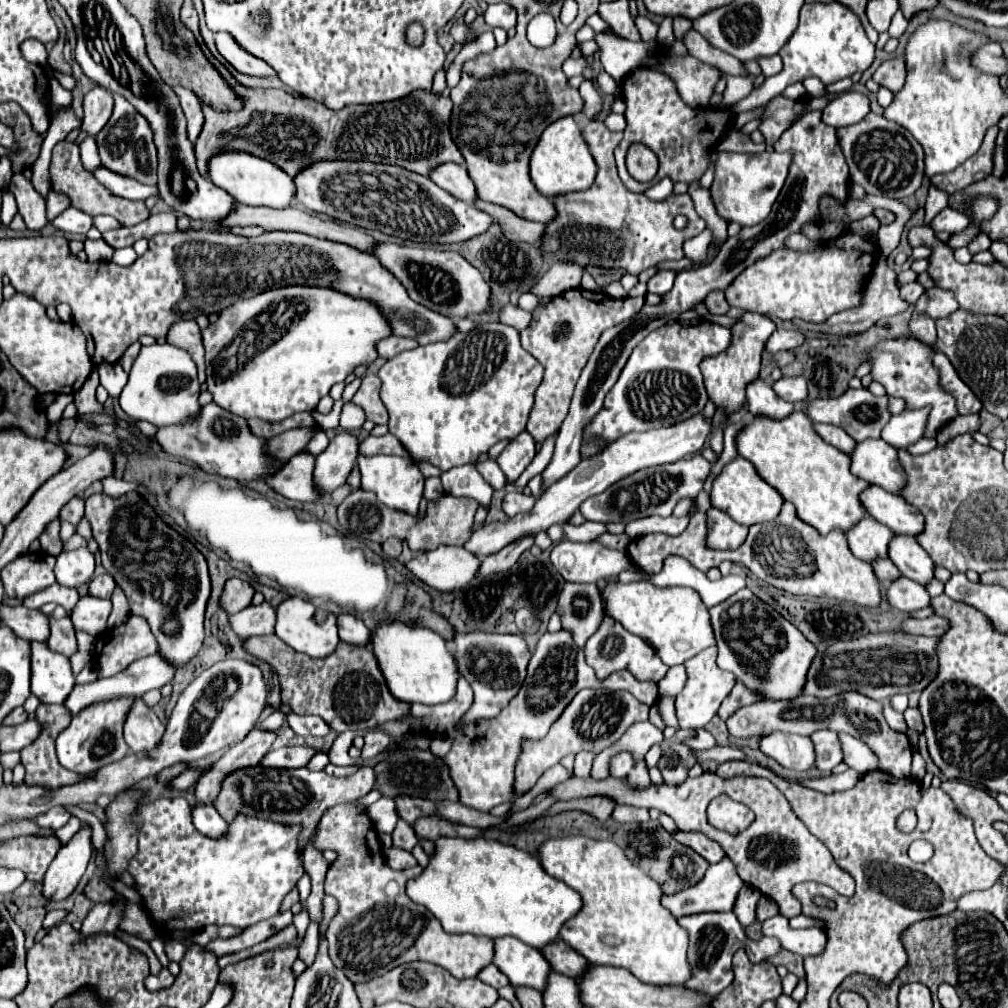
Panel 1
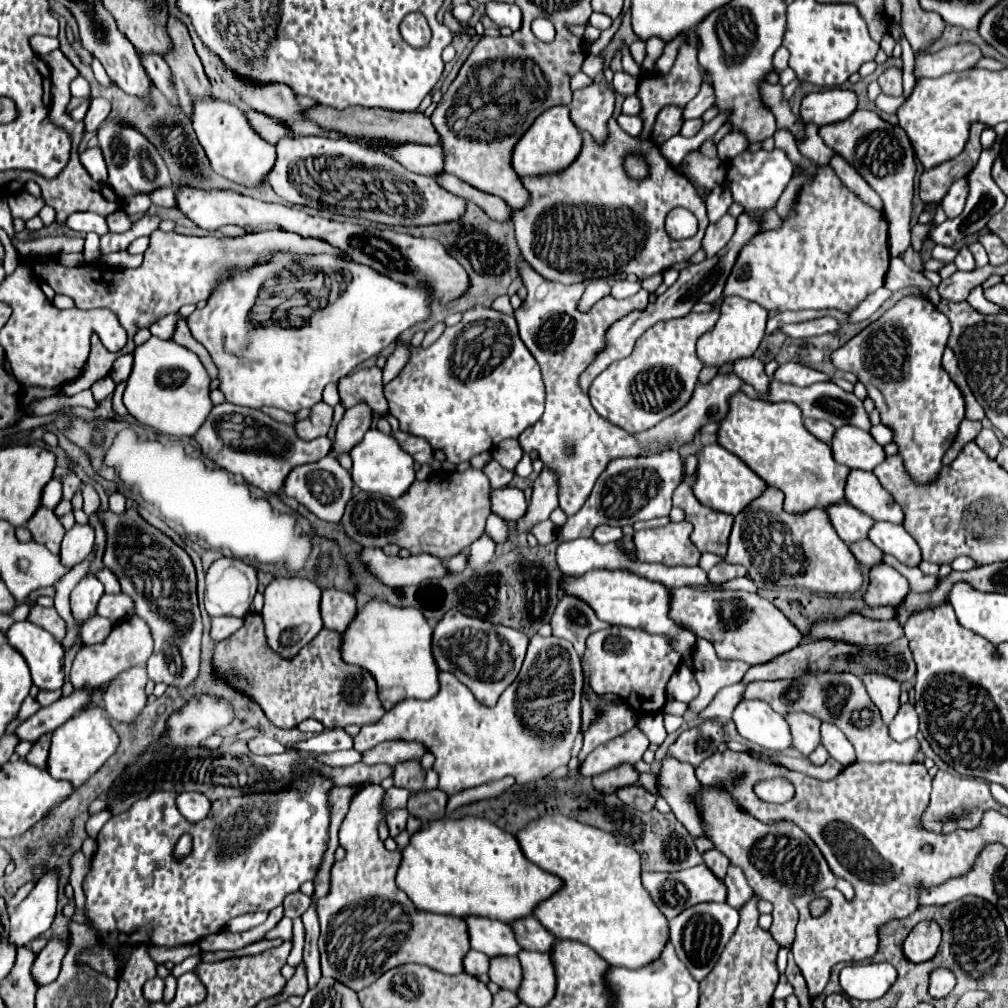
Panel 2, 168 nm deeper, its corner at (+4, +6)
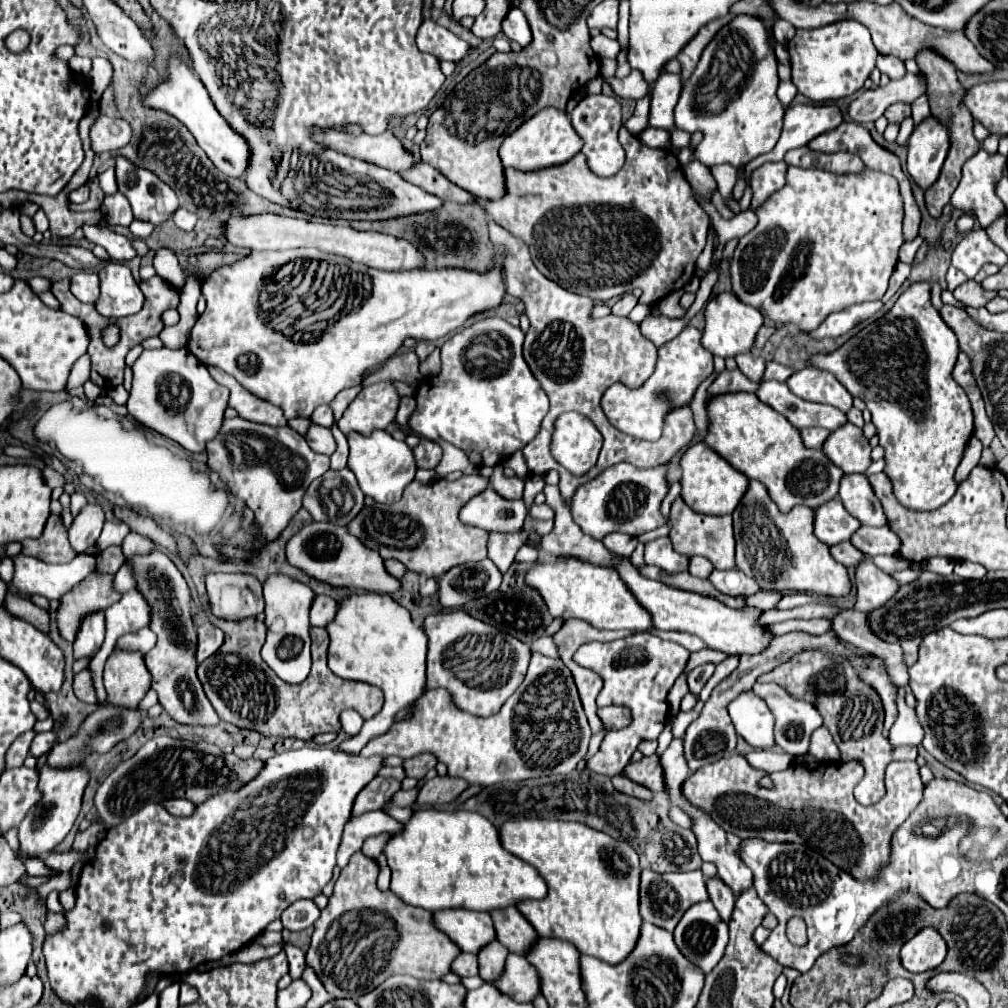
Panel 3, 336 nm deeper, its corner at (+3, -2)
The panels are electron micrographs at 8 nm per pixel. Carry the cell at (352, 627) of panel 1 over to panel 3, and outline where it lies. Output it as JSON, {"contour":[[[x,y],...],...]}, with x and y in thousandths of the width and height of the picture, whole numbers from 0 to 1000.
{"contour":[[[314,590],[309,600],[309,620],[311,622],[324,622],[326,616],[334,610],[336,598],[326,590]]]}

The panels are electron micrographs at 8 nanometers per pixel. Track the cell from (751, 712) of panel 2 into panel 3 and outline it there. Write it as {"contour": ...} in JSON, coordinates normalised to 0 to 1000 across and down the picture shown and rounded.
{"contour":[[[747,686],[735,688],[723,697],[723,709],[731,727],[749,743],[769,741],[767,731],[767,709],[757,693],[749,691]]]}

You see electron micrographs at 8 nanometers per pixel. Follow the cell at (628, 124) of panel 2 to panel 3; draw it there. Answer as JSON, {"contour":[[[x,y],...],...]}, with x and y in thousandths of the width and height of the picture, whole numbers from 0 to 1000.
{"contour":[[[642,126],[636,132],[632,132],[632,138],[642,144],[642,146],[666,146],[664,144],[664,132],[660,128],[650,128],[650,126]]]}

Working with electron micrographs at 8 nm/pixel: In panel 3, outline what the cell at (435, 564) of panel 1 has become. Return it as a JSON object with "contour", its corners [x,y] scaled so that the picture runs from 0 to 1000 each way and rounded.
{"contour":[[[307,519],[285,539],[285,555],[289,561],[301,564],[305,570],[324,576],[332,582],[348,582],[370,588],[388,590],[398,584],[398,574],[390,572],[382,563],[380,555],[374,547],[364,545],[354,537],[354,533],[346,531],[342,523],[328,519]]]}

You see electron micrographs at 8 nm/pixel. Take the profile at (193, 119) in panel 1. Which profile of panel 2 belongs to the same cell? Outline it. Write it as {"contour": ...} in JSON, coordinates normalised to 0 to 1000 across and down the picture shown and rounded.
{"contour":[[[139,53],[139,61],[141,61],[141,66],[145,68],[147,76],[151,78],[151,82],[161,90],[161,92],[167,92],[167,96],[171,96],[171,100],[177,102],[175,98],[175,92],[171,88],[171,80],[169,80],[169,66],[165,64],[165,61],[161,59],[161,55],[157,53]]]}

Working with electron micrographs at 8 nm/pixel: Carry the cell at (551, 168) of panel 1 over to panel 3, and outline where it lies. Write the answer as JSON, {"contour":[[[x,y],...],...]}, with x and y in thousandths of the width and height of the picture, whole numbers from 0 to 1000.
{"contour":[[[543,106],[531,112],[531,116],[527,116],[525,120],[521,120],[511,132],[501,136],[495,148],[495,154],[501,166],[513,168],[513,170],[535,170],[535,168],[543,168],[564,160],[568,154],[576,150],[576,144],[578,140],[570,132],[564,114],[561,110]]]}

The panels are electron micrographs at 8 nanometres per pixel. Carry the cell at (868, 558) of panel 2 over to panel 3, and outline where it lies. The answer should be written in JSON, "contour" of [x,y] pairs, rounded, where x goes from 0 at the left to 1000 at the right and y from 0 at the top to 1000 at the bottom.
{"contour":[[[842,537],[832,539],[832,541],[826,541],[826,543],[824,543],[824,551],[826,551],[832,559],[836,559],[836,561],[840,561],[840,563],[852,561],[852,559],[856,557],[856,553],[858,553],[858,551],[856,551],[852,545],[848,545]]]}

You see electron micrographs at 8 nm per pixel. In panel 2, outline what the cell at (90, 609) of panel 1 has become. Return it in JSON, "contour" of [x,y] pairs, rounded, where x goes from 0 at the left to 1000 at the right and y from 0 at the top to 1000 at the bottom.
{"contour":[[[125,588],[101,590],[97,610],[109,614],[111,618],[119,618],[119,616],[123,616],[127,612],[133,612],[133,598]]]}

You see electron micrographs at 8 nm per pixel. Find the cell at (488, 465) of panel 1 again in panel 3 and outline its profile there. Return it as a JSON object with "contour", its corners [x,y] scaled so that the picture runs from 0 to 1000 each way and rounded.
{"contour":[[[491,461],[485,479],[501,495],[517,495],[517,491],[519,491],[519,481],[521,481],[519,475],[515,475],[515,473],[501,473],[499,471],[499,461]]]}

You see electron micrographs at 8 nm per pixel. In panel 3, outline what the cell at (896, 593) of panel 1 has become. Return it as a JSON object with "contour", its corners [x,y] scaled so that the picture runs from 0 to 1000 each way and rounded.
{"contour":[[[860,553],[850,563],[848,580],[850,580],[850,596],[846,604],[854,608],[864,608],[864,604],[874,604],[874,600],[878,600],[878,596],[884,596],[886,588],[890,588],[892,584],[890,574],[868,563],[866,557]]]}

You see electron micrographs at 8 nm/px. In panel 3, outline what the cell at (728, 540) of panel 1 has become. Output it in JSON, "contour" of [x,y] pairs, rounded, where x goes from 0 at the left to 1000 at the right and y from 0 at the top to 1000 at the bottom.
{"contour":[[[672,493],[666,501],[666,511],[664,511],[664,521],[666,521],[666,537],[670,547],[688,553],[695,551],[701,553],[709,564],[727,564],[729,563],[729,535],[727,535],[727,517],[725,511],[709,513],[709,511],[697,511],[689,509],[680,501],[676,493]]]}

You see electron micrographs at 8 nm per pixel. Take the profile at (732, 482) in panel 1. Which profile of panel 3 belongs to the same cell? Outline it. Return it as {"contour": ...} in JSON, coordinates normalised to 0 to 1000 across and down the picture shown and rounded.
{"contour":[[[697,438],[686,441],[676,453],[676,493],[680,499],[699,511],[723,511],[735,499],[739,485],[743,485],[743,475],[733,469],[727,461],[723,461],[717,453],[713,453],[707,445],[703,445]]]}

